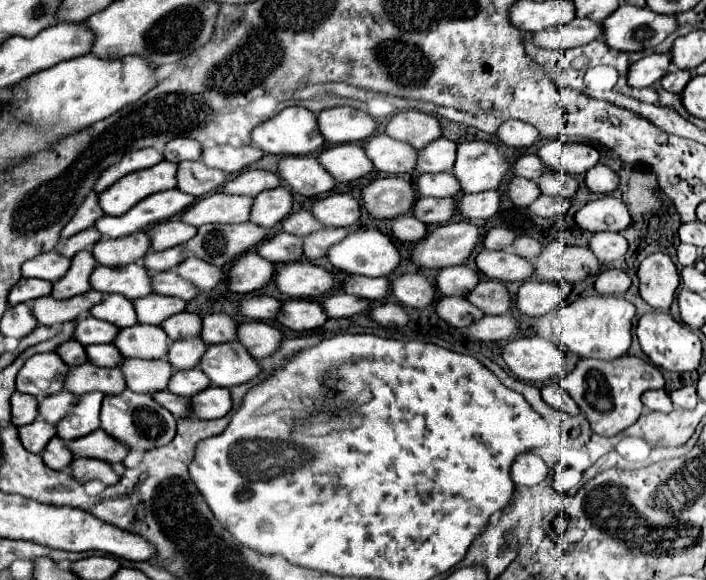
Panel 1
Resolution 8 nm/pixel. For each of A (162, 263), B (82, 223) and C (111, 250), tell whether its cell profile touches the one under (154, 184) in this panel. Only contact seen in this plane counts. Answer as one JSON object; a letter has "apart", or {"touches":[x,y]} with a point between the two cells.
{"A":"apart","B":{"touches":[100,205]},"C":"apart"}

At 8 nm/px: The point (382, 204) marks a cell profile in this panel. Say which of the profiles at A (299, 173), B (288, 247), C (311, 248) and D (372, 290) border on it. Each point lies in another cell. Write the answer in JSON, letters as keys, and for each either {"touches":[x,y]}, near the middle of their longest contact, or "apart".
{"A":"apart","B":"apart","C":"apart","D":"apart"}

